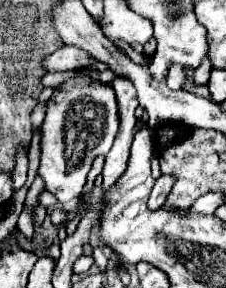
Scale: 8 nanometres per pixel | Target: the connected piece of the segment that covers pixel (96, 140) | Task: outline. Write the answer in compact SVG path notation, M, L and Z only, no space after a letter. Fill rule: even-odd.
M82 71L56 89L48 101L48 113L42 123L42 157L38 175L46 181L46 189L58 202L80 197L94 157L110 151L118 125L118 103L110 85L94 83Z

